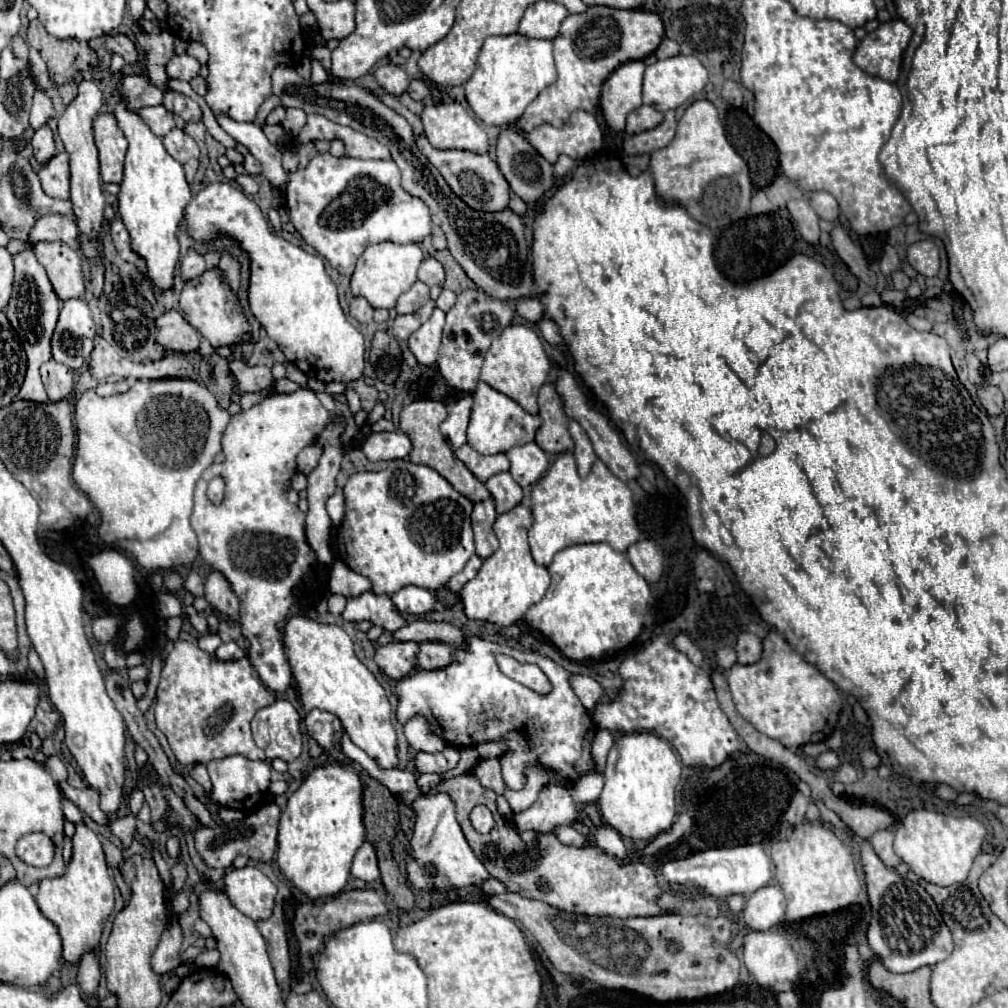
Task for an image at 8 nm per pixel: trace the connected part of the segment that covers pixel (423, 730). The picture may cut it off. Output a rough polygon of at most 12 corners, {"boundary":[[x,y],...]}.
{"boundary":[[422,716],[404,724],[408,744],[422,752],[440,752],[446,742]]}

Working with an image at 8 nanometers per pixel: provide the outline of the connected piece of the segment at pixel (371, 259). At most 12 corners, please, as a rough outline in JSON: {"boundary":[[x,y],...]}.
{"boundary":[[370,244],[352,294],[394,308],[416,282],[418,244]]}

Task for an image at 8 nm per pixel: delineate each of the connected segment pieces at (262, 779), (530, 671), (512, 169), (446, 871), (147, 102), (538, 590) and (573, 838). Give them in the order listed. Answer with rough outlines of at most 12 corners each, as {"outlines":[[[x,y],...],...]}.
{"outlines":[[[246,756],[208,762],[210,798],[252,812],[270,764]],[[498,656],[500,670],[536,694],[550,694],[552,684],[534,664]],[[504,126],[498,168],[526,204],[550,196],[552,164]],[[446,792],[414,802],[408,880],[480,886],[488,872]],[[140,74],[124,76],[118,98],[128,110],[162,104],[164,92]],[[532,508],[496,518],[500,548],[460,594],[470,620],[510,626],[544,598]],[[572,826],[554,828],[562,844],[582,846],[586,836],[578,834]]]}

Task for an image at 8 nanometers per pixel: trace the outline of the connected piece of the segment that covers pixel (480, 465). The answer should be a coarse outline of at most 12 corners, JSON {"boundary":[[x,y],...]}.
{"boundary":[[468,444],[456,456],[482,482],[510,468],[506,454],[484,456]]}

